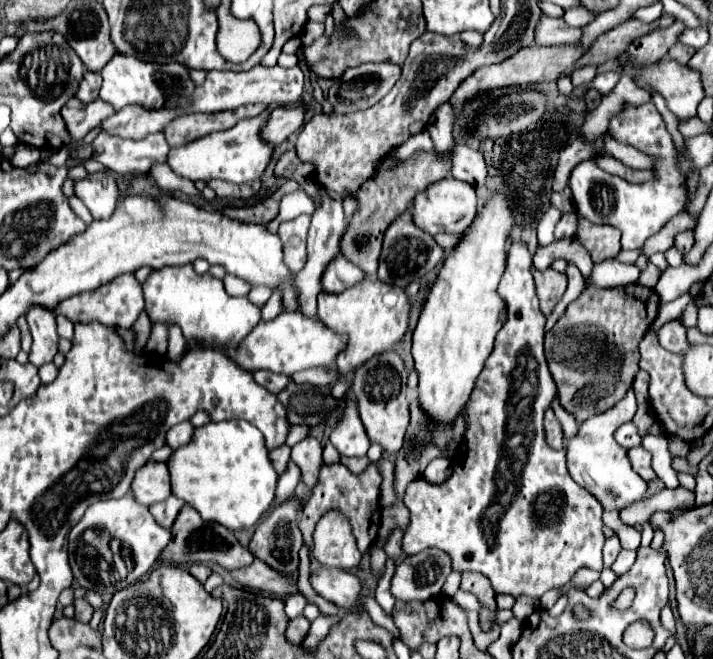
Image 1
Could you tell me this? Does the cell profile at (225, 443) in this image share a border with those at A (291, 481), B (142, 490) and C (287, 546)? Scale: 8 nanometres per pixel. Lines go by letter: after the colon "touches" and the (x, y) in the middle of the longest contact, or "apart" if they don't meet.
A: touches (275, 490)
B: touches (169, 477)
C: touches (262, 517)

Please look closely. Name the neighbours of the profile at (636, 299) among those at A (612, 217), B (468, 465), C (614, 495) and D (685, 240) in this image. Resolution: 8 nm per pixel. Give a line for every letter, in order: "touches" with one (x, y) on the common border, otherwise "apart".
A: apart
B: touches (548, 366)
C: touches (608, 408)
D: apart

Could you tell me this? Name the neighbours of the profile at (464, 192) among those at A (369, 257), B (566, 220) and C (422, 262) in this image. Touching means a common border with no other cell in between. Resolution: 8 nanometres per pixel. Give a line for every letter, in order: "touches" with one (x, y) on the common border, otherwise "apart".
A: touches (427, 187)
B: apart
C: touches (418, 226)

